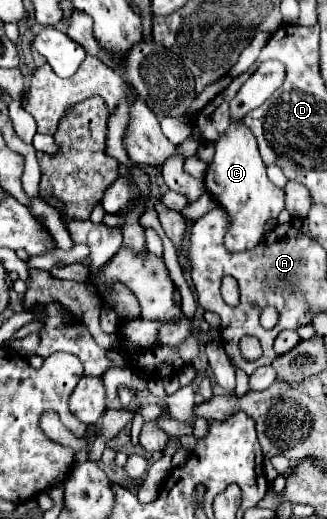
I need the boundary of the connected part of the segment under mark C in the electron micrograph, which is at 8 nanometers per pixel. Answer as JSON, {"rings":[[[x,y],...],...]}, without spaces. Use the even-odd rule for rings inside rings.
{"rings":[[[233,121],[231,129],[227,129],[215,141],[215,157],[207,171],[213,177],[217,189],[211,189],[217,203],[229,215],[229,231],[225,235],[225,245],[229,251],[247,251],[253,249],[265,233],[265,223],[277,217],[285,208],[285,193],[281,187],[273,185],[265,173],[265,165],[261,161],[257,141],[243,121]]]}

